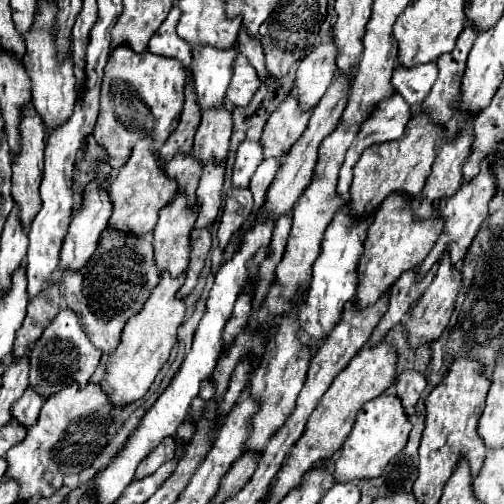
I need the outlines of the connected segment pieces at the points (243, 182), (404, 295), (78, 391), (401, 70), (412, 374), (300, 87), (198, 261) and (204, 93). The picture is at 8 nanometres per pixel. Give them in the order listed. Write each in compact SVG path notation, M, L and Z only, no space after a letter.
M244 141L238 147L236 153L236 163L234 163L234 173L232 173L232 183L238 189L248 189L250 187L250 179L254 175L254 171L258 169L258 165L262 163L264 155L262 155L262 145L254 143L254 141Z
M416 269L404 271L402 277L392 285L390 291L390 307L386 311L386 315L380 319L378 327L374 329L374 335L370 337L370 343L366 343L368 347L374 347L374 343L382 341L386 331L390 331L396 323L400 323L404 319L404 315L410 311L410 289L416 283Z
M70 383L62 391L50 395L42 405L38 423L28 429L22 443L6 453L8 473L4 477L20 481L20 499L30 499L36 493L50 497L60 489L64 477L80 473L86 461L104 451L110 441L108 429L114 423L110 415L114 405L98 385L100 383L88 383L86 387L80 387L78 383Z
M434 61L424 65L414 65L414 67L396 65L392 75L392 85L396 93L400 93L410 107L420 107L426 95L430 93L430 87L434 85L436 75L438 71Z
M406 369L406 371L402 371L398 375L398 379L396 379L396 395L402 399L402 405L406 409L412 409L418 403L420 395L426 389L426 383L428 383L426 375L416 371L416 369Z
M330 35L330 39L324 45L318 45L312 53L308 53L302 59L296 71L294 93L298 95L302 109L308 111L322 99L334 75L336 75L336 43L334 37Z
M210 227L194 229L192 231L192 255L190 255L190 265L188 265L188 277L186 277L186 283L180 289L182 297L188 295L196 287L198 277L204 269L206 257L210 253L210 247L212 247L212 229Z
M204 45L200 49L200 55L194 55L190 69L194 75L194 87L202 111L216 107L224 101L236 57L238 57L236 45L226 49Z

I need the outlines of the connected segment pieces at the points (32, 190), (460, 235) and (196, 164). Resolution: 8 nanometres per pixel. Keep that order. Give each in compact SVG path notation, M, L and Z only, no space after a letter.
M32 103L26 105L24 109L24 117L22 117L22 149L20 155L16 157L16 161L12 163L12 197L20 209L20 223L26 227L32 223L34 215L40 211L40 179L42 179L42 167L44 167L44 137L46 137L46 129L42 127L42 121L38 119L38 113L34 111Z
M484 161L480 173L478 173L470 183L462 185L452 197L442 199L442 203L440 203L440 213L444 215L444 229L442 229L442 235L440 235L436 247L430 251L430 255L428 255L426 261L422 263L422 269L420 269L420 271L428 271L428 269L440 259L440 255L442 255L444 249L450 251L452 263L458 263L458 261L466 255L466 251L468 251L468 247L470 247L470 243L472 243L472 239L474 239L480 223L488 217L488 203L490 203L490 199L492 199L494 195L496 195L496 175L494 175L494 167L492 167L490 161Z
M176 155L166 163L166 173L178 181L178 191L186 193L188 199L194 199L202 167L202 161L198 161L194 155Z

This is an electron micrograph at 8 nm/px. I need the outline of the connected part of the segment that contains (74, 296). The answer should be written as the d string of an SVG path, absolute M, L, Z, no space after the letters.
M108 225L100 235L92 259L88 259L88 263L78 271L70 269L56 273L56 279L62 283L66 305L80 317L80 323L94 347L104 353L112 353L120 343L128 317L136 315L144 307L152 289L160 281L160 271L154 261L152 233L136 237L110 229Z

